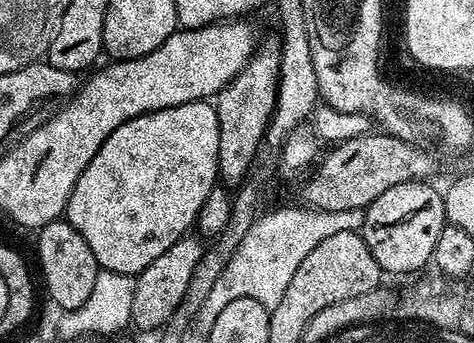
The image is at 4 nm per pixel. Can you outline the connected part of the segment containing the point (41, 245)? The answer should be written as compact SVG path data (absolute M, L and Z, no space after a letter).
M57 219L40 226L35 237L36 253L40 256L40 273L52 296L51 304L60 311L67 311L86 303L90 291L94 291L94 279L98 279L102 272L94 259L94 251L90 251L90 243L82 239L82 235L67 219Z

